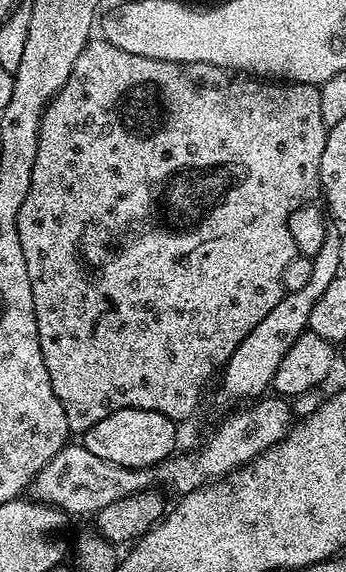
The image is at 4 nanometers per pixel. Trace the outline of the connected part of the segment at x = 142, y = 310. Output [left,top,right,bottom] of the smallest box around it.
[17,39,329,435]

